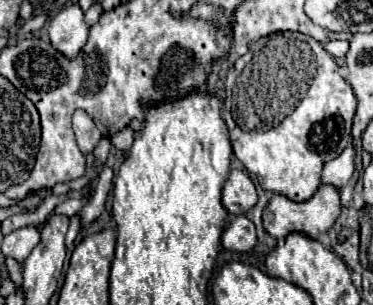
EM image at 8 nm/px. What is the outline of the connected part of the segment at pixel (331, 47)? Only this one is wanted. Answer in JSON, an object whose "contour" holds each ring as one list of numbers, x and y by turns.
{"contour":[[331,40,325,45,325,49,334,57,345,57,349,49,349,42,342,40]]}

